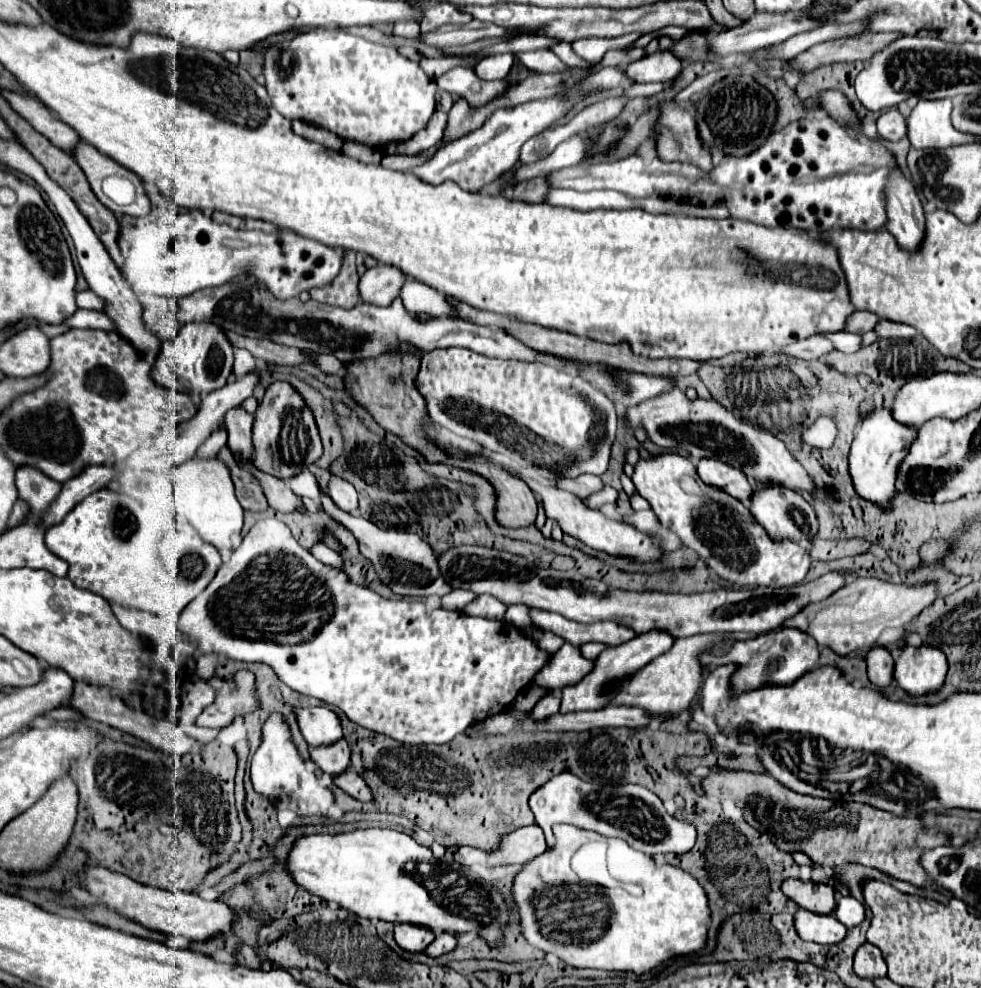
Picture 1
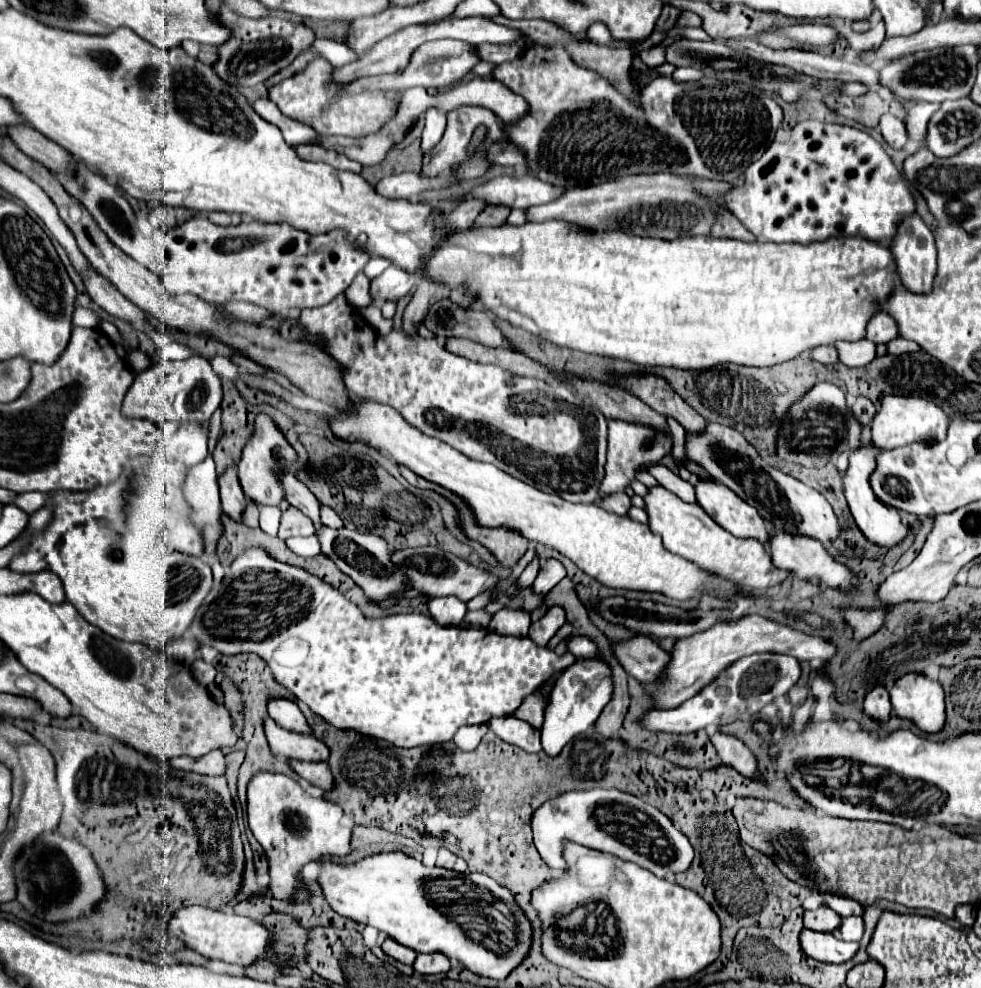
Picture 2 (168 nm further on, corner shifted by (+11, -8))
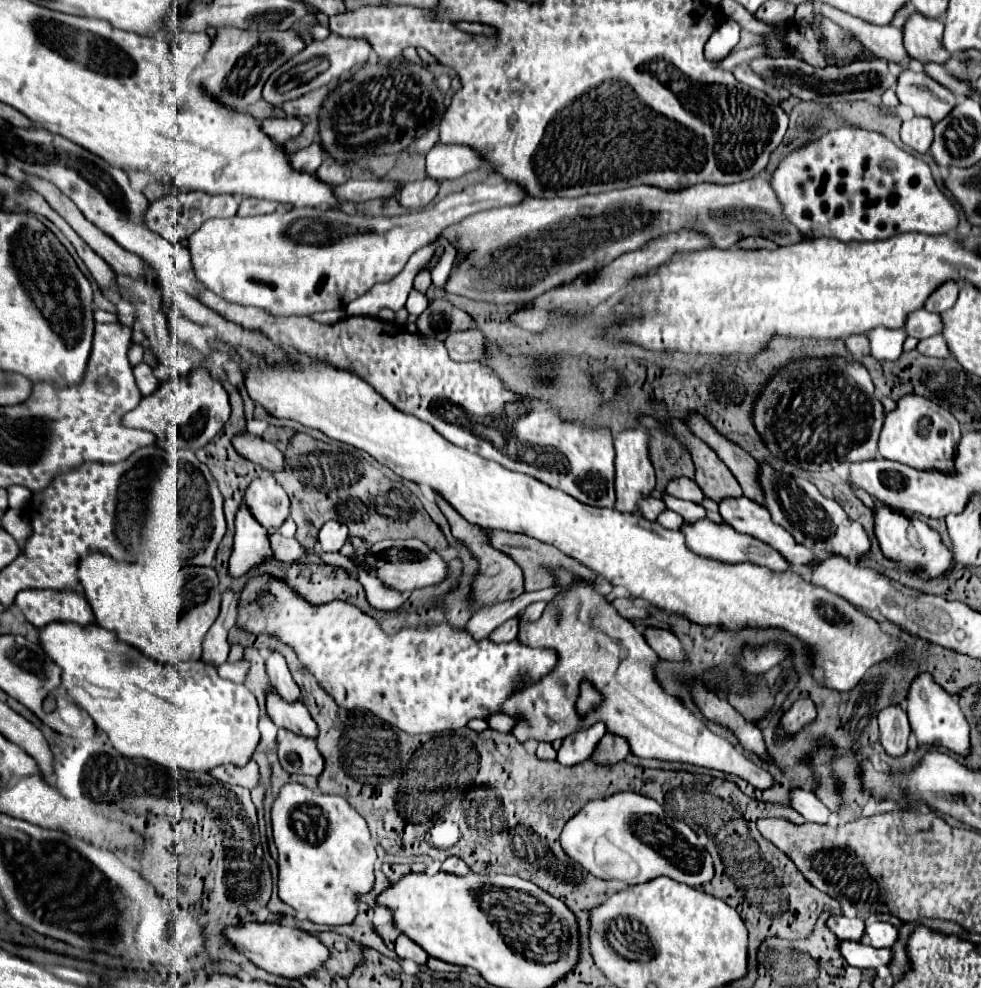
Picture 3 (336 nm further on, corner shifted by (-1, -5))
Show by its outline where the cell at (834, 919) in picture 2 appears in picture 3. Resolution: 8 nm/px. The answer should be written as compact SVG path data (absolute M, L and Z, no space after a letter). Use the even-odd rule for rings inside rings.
M832 915L828 919L830 931L838 939L848 939L848 941L862 941L864 937L864 927L866 923L862 919L848 919L844 915Z

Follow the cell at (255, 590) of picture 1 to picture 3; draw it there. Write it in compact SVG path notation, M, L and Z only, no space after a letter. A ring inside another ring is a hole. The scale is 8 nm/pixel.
M260 577L260 579L250 579L246 589L240 593L240 599L238 599L238 625L252 631L252 633L268 633L268 635L274 635L276 639L280 639L282 643L290 645L296 655L300 657L300 661L304 663L304 667L318 679L318 683L336 699L336 703L340 707L346 707L346 709L368 709L372 711L376 717L396 725L398 729L406 731L406 733L428 733L428 731L442 731L442 729L458 729L458 727L464 727L472 717L480 717L480 719L486 719L492 711L500 711L500 705L504 703L504 699L508 699L508 695L512 695L514 691L522 689L524 683L524 675L532 677L534 681L542 679L546 673L552 671L552 667L556 665L556 653L552 649L532 649L532 647L526 647L518 641L510 641L510 643L492 643L488 639L482 639L482 641L474 641L470 635L466 635L464 631L458 631L446 623L442 625L434 625L434 627L426 627L426 629L402 629L398 631L396 635L388 637L380 625L376 623L374 617L362 613L356 605L350 605L346 601L330 601L326 605L320 605L320 607L314 607L310 603L306 603L304 599L300 599L286 583L282 583L280 579L272 579L272 577Z

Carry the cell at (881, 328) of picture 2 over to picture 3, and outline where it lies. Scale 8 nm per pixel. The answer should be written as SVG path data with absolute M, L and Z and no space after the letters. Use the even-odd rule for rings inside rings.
M921 308L920 311L914 311L906 325L904 325L904 331L910 335L910 337L916 337L916 339L928 339L932 335L940 335L942 333L942 317L936 315L936 313L928 313L926 309Z

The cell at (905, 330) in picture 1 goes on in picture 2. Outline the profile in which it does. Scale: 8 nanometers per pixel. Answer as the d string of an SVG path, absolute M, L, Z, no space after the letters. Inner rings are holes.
M898 336L892 342L888 342L886 348L890 354L906 354L906 352L916 352L920 346L916 346L916 342L910 342L910 340Z

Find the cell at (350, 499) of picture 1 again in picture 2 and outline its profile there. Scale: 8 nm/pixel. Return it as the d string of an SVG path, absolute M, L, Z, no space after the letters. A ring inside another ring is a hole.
M322 506L320 516L322 516L322 522L330 528L342 528L344 526L340 514L336 514L336 510L332 510L332 506Z

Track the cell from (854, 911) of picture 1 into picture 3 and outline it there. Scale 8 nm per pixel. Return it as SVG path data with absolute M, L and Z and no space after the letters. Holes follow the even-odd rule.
M866 923L866 943L870 943L872 947L886 947L890 949L894 943L898 941L898 927L894 927L892 923Z

